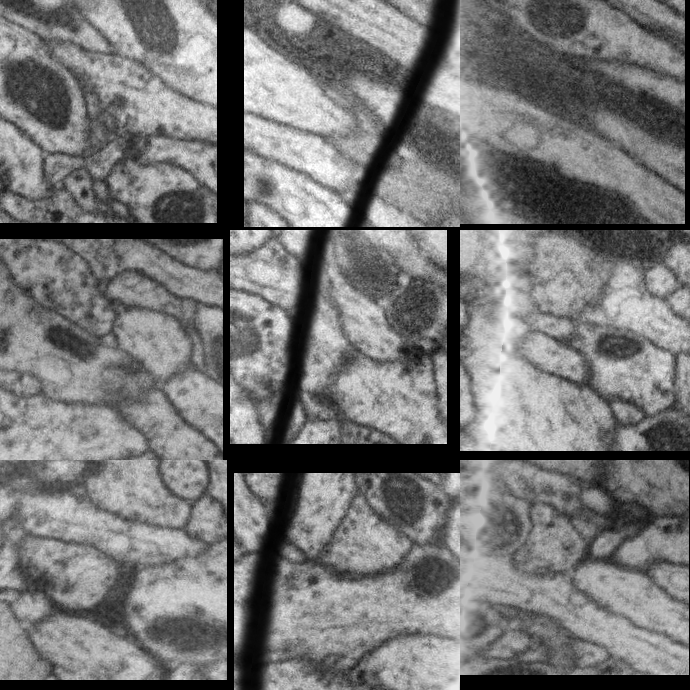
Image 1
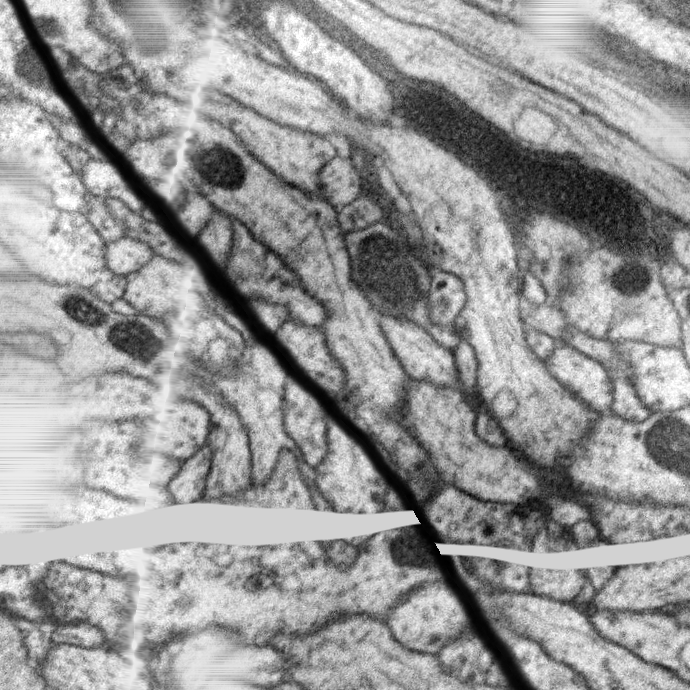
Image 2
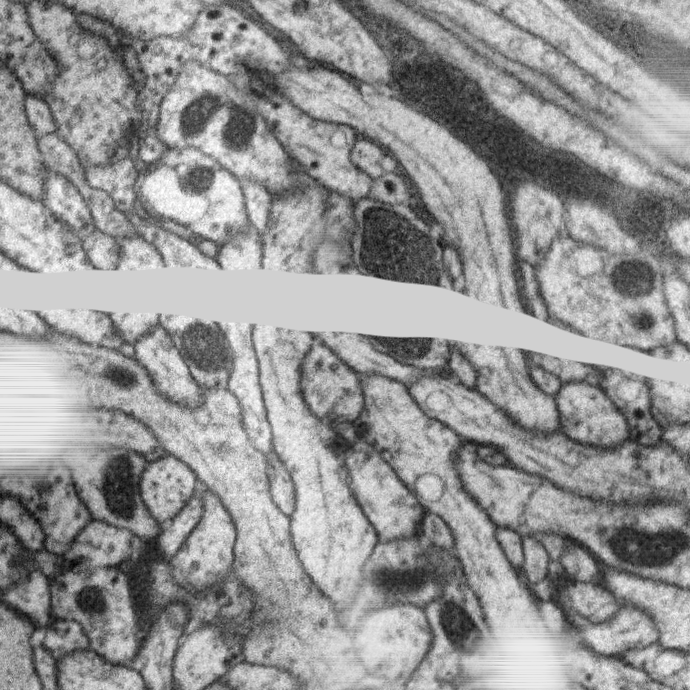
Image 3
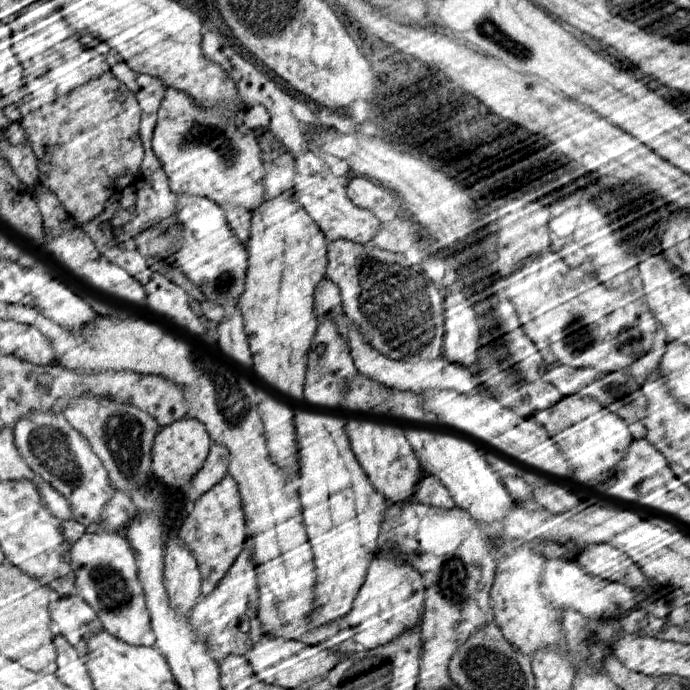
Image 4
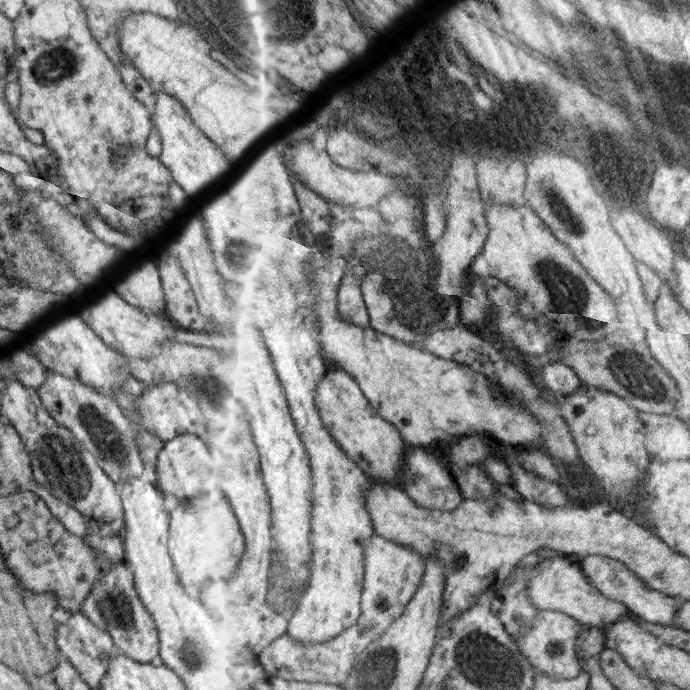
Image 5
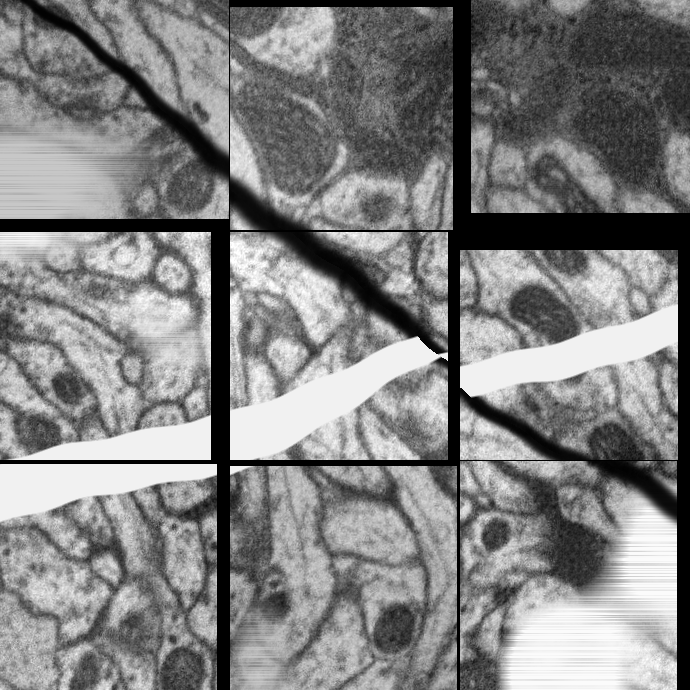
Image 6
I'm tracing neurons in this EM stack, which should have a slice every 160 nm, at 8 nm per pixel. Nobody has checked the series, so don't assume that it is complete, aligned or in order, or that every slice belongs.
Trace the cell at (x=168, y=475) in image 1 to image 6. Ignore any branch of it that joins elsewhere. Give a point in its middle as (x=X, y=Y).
(x=185, y=487)

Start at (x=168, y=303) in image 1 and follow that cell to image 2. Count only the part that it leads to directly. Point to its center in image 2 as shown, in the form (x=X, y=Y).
(x=125, y=256)

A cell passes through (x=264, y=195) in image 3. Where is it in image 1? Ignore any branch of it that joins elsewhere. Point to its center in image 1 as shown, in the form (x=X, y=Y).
(x=273, y=273)

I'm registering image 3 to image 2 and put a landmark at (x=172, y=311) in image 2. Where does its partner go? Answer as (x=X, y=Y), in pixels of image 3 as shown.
(x=147, y=350)

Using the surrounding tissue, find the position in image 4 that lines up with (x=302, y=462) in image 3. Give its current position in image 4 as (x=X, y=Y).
(x=314, y=424)

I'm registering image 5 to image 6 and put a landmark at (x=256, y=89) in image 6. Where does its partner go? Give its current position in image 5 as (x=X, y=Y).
(x=282, y=96)

